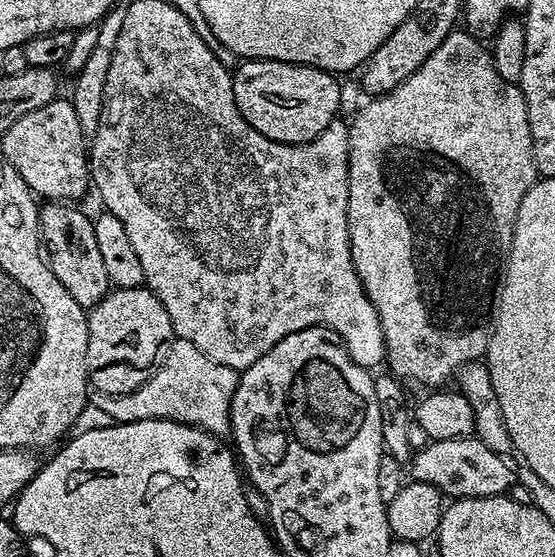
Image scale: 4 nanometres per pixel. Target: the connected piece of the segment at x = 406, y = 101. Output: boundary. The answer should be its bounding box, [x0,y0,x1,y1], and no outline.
[348,30,538,390]

